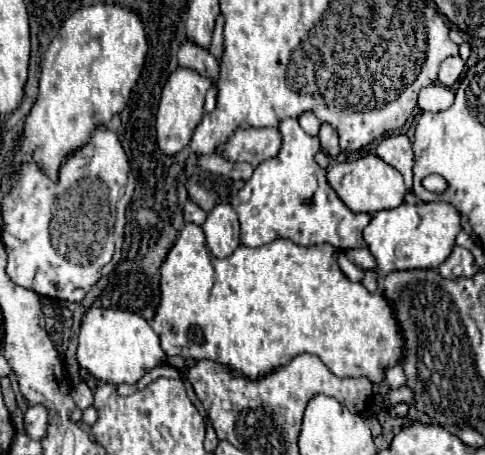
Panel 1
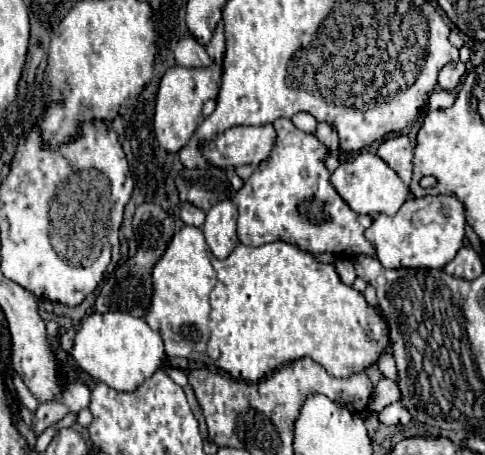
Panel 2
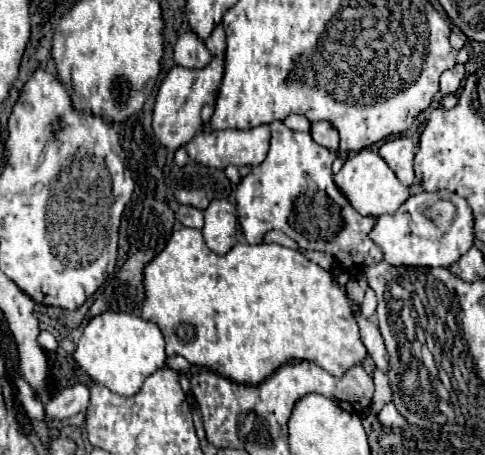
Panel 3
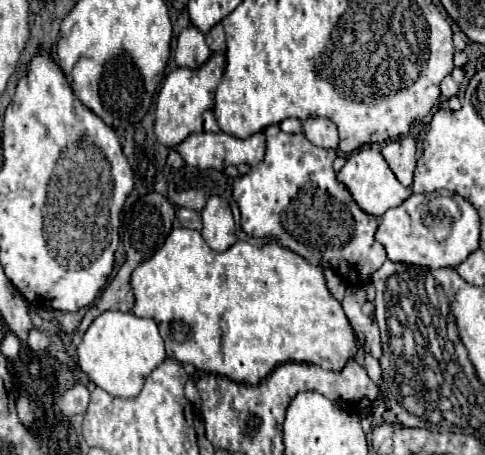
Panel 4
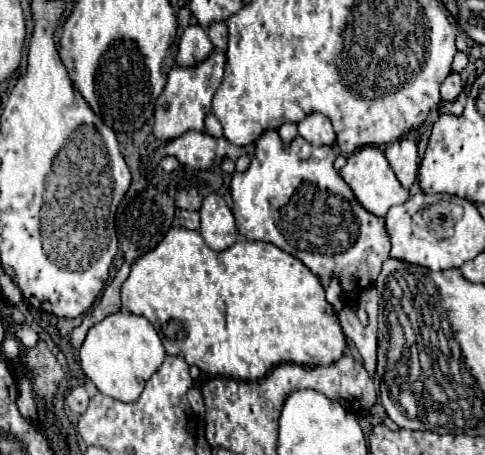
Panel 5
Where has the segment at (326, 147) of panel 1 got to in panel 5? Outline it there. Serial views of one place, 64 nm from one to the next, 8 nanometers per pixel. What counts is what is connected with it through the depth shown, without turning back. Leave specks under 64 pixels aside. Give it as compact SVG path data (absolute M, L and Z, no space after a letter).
M310 114L306 116L300 124L298 124L298 132L304 140L308 140L310 144L314 146L332 146L334 140L336 140L336 134L334 134L334 128L332 128L332 122L324 116L324 114Z

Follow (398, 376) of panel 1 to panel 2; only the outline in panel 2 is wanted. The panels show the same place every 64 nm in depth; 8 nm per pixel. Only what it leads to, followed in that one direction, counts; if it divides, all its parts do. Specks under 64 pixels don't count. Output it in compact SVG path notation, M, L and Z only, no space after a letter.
M384 350L384 352L380 354L380 358L378 358L378 368L380 368L380 372L382 372L386 378L396 380L396 364L394 364L390 352Z

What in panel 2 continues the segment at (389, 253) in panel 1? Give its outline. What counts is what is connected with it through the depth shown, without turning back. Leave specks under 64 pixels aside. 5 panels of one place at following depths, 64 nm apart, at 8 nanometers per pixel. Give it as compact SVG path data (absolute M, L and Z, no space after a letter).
M452 194L410 198L394 216L378 214L366 230L384 268L442 268L456 258L466 240L466 208Z

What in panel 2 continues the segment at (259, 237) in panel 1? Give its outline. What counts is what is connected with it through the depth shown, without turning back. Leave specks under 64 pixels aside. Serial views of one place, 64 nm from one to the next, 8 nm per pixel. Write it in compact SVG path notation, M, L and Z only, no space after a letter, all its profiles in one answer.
M288 118L274 122L276 144L272 154L254 170L254 174L236 192L238 238L246 246L262 246L274 240L286 240L306 252L332 252L336 256L376 256L374 246L364 238L372 218L356 214L330 184L330 172L324 164L330 154L314 134L298 130Z

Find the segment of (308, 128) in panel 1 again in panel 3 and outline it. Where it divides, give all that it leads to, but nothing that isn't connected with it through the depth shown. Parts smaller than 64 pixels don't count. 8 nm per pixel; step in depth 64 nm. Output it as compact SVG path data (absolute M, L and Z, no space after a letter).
M292 114L292 116L288 116L288 118L284 120L284 126L286 126L286 128L290 128L290 130L308 132L308 128L310 128L310 122L308 122L304 116L296 116L296 114Z

